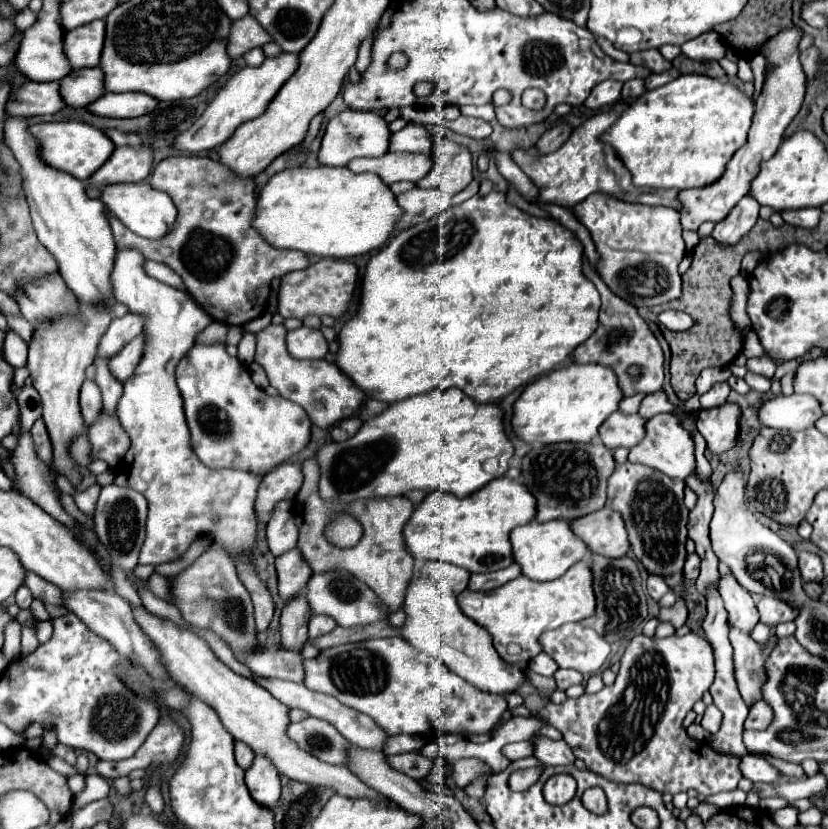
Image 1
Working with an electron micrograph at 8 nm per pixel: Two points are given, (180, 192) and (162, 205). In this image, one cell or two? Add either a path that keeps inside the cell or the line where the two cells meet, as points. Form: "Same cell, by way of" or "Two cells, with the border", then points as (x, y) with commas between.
Two cells, with the border (167, 233), (176, 224), (178, 210), (167, 193), (152, 187), (148, 182)

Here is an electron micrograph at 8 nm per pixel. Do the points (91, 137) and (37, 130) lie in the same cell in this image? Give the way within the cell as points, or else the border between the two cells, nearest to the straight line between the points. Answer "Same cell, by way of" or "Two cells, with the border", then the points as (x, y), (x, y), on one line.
Same cell, by way of (80, 133)

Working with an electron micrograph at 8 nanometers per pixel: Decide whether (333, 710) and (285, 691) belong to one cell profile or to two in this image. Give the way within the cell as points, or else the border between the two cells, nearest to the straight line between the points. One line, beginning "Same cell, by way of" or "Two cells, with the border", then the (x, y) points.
Same cell, by way of (307, 700)

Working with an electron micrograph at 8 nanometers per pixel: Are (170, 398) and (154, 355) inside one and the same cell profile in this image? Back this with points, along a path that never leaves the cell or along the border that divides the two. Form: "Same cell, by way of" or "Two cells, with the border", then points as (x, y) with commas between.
Same cell, by way of (161, 376)

